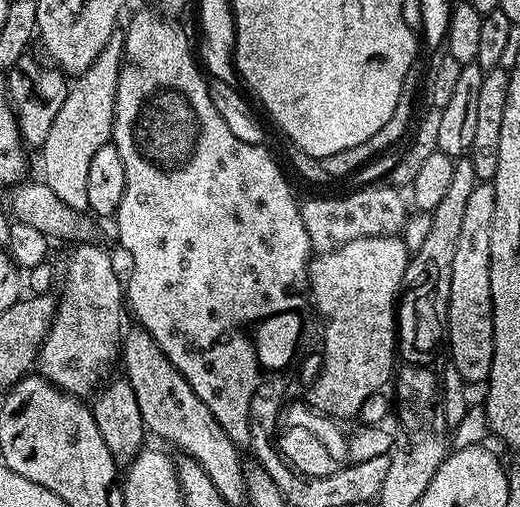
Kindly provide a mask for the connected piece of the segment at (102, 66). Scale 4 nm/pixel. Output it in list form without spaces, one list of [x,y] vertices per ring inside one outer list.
[[[114,36],[106,48],[98,52],[94,64],[90,64],[90,68],[69,85],[66,100],[62,108],[58,108],[58,116],[54,116],[54,124],[50,124],[50,136],[46,136],[42,147],[42,181],[63,204],[68,204],[72,209],[88,210],[86,184],[90,177],[90,160],[94,160],[94,152],[98,152],[98,148],[111,143],[114,100],[118,92],[120,68],[124,63],[123,37]]]

